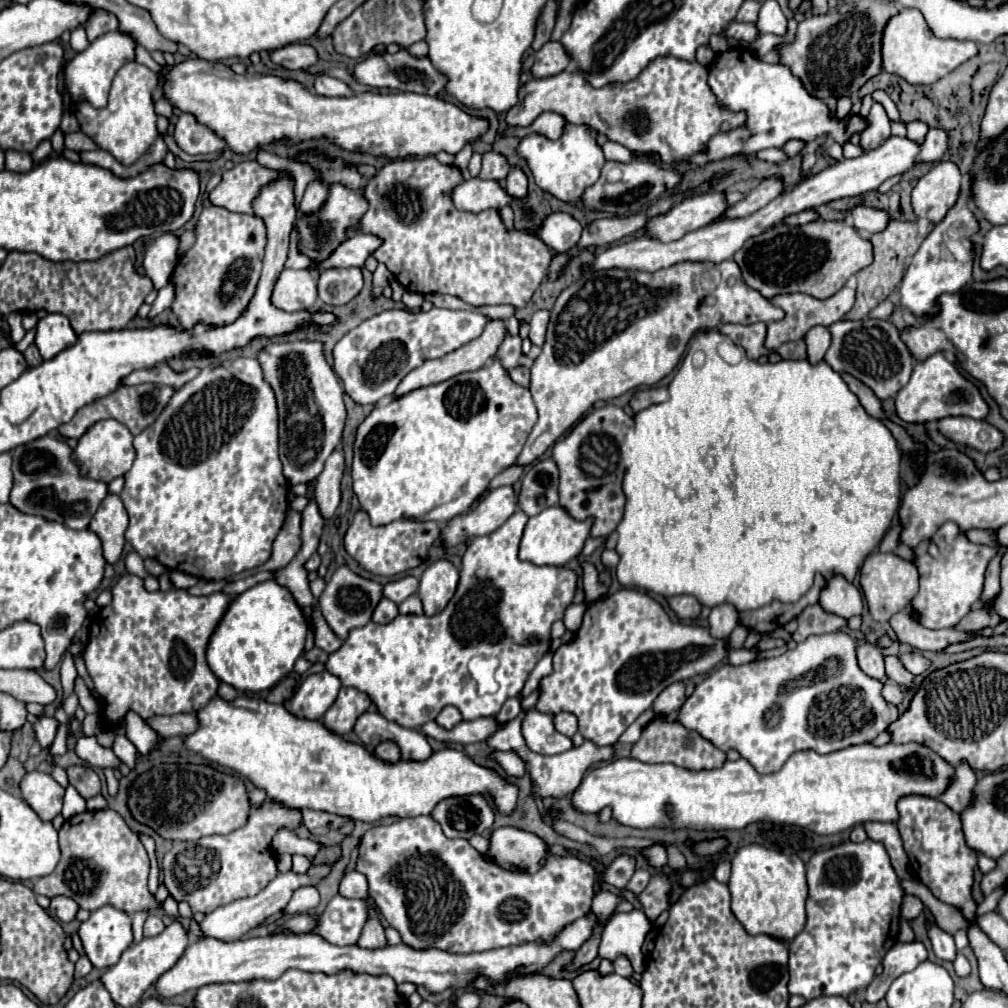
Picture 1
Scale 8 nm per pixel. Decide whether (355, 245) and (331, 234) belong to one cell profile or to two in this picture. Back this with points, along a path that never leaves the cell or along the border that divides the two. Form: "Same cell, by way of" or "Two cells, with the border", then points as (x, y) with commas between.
Two cells, with the border (314, 266), (316, 264), (326, 262), (327, 259), (331, 257), (332, 252), (335, 252), (336, 248), (339, 248), (340, 244), (343, 244), (353, 233)

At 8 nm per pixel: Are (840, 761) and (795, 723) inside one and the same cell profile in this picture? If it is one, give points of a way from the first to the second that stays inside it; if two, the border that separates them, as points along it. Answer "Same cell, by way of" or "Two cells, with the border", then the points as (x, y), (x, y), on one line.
Two cells, with the border (771, 774), (780, 770), (786, 763), (786, 760), (796, 752), (813, 750), (818, 752), (818, 754), (824, 755), (860, 744), (873, 743)

